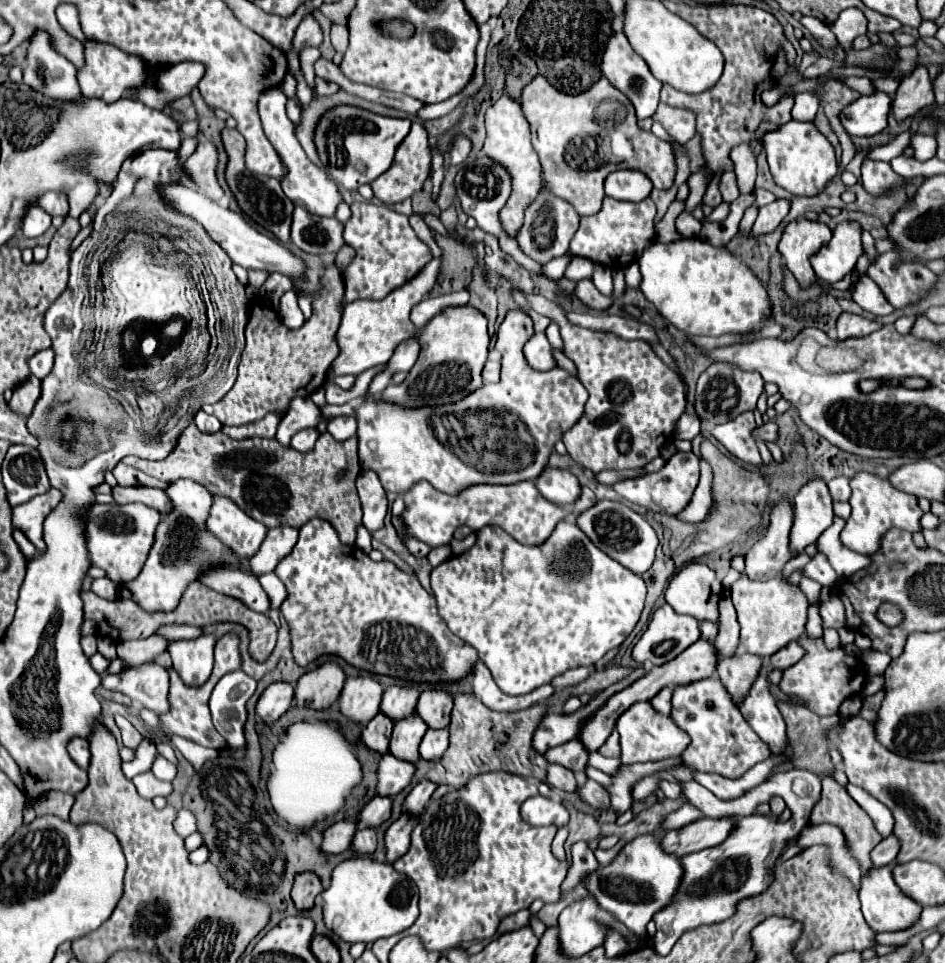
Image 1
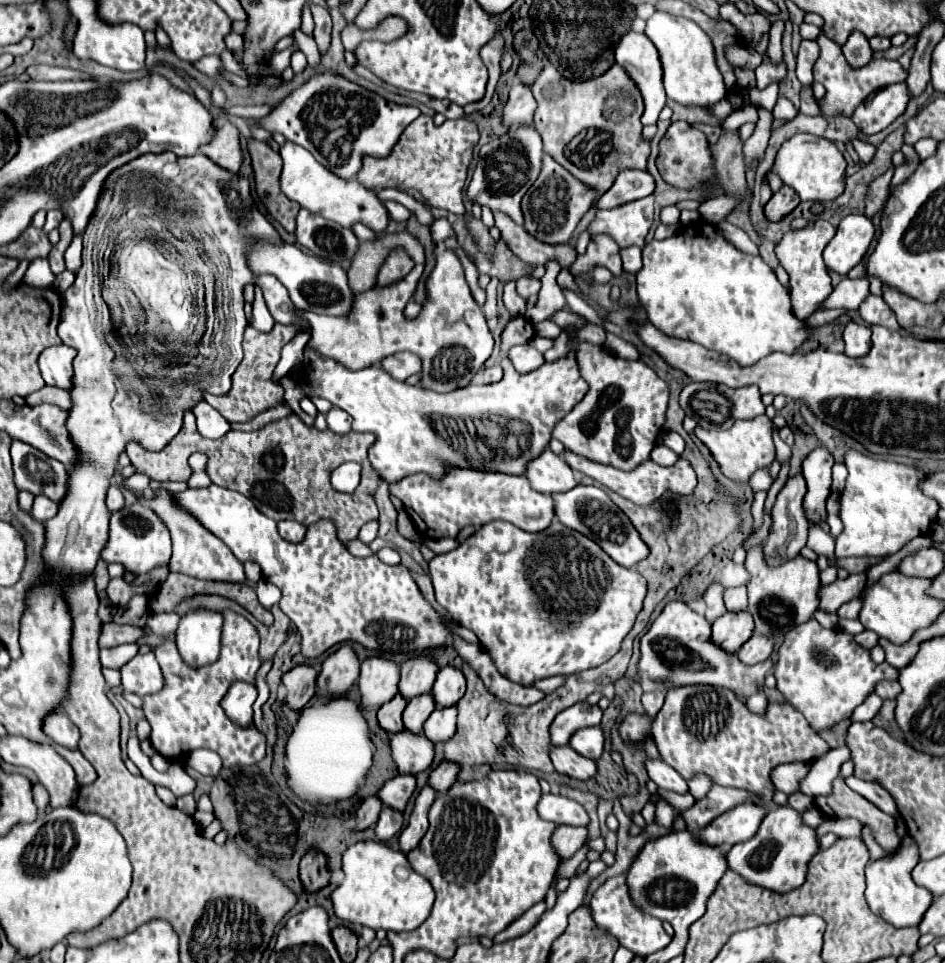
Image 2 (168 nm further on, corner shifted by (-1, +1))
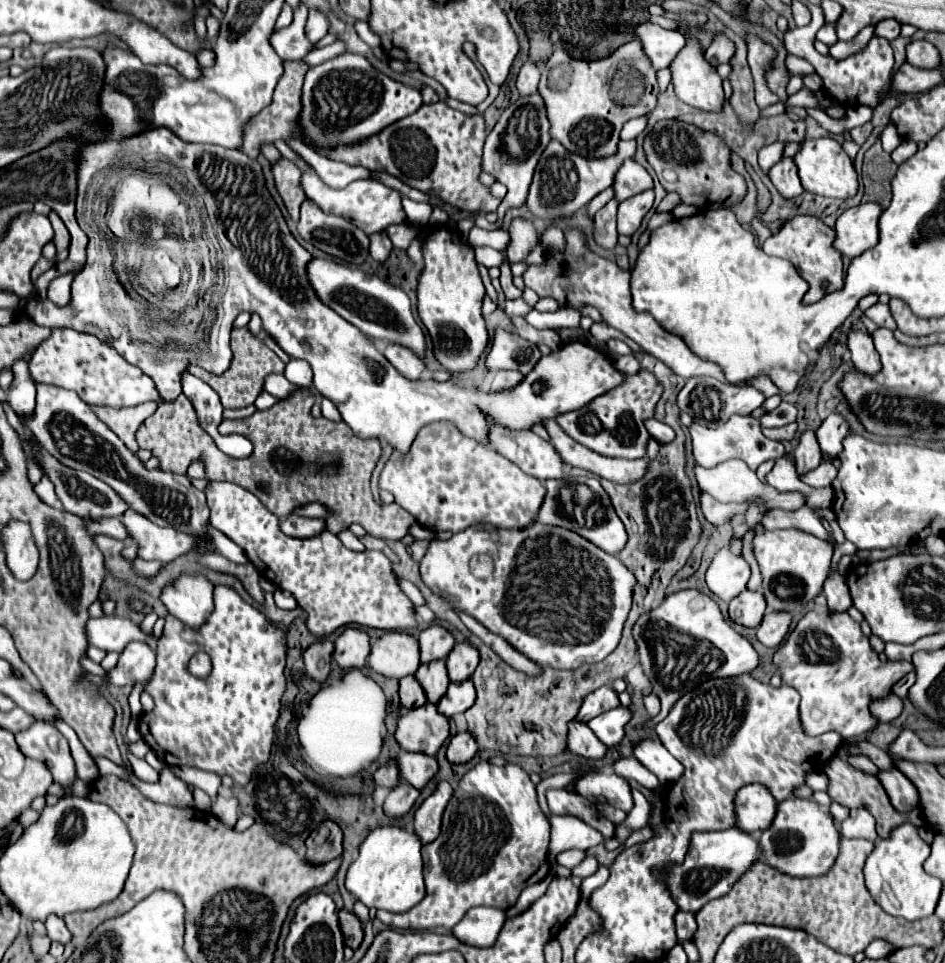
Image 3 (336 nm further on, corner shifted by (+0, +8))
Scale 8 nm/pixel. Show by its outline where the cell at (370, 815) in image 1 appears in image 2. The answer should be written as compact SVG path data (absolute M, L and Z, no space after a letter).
M395 776L383 784L383 788L377 792L377 798L381 800L383 806L403 812L413 790L415 790L415 776Z

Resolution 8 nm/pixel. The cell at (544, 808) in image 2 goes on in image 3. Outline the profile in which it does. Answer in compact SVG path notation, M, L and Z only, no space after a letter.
M548 789L546 799L554 815L574 815L592 825L594 829L598 829L604 837L614 835L614 825L602 815L598 815L594 803L590 803L582 795L572 795L566 789Z

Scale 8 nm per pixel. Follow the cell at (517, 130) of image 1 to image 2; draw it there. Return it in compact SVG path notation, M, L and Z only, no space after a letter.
M517 82L511 92L509 92L509 100L503 108L503 116L501 122L507 128L515 128L515 126L531 126L533 124L533 114L535 114L537 102L531 94L531 88Z

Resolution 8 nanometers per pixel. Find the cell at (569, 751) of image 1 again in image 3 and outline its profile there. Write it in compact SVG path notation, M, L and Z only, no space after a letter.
M620 705L612 711L598 715L596 719L590 719L588 723L590 723L590 729L598 735L598 739L602 739L608 747L612 747L622 741L624 727L630 723L630 719L632 719L632 711Z

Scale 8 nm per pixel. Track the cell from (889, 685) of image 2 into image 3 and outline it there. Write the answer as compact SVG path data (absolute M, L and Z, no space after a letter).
M910 671L906 677L902 677L894 687L892 687L892 691L898 695L898 697L906 697L906 693L908 693L908 689L914 685L914 681L916 681L916 673L914 671Z

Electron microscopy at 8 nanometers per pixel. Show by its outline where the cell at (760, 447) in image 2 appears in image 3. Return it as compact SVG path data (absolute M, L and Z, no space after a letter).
M736 415L720 427L706 427L706 425L692 423L690 435L692 435L692 453L700 467L716 467L718 463L728 461L728 459L742 459L752 471L756 471L764 461L784 457L784 453L786 453L786 449L780 441L770 441L768 437L764 437L760 423L756 419L752 419L750 415L748 417Z

